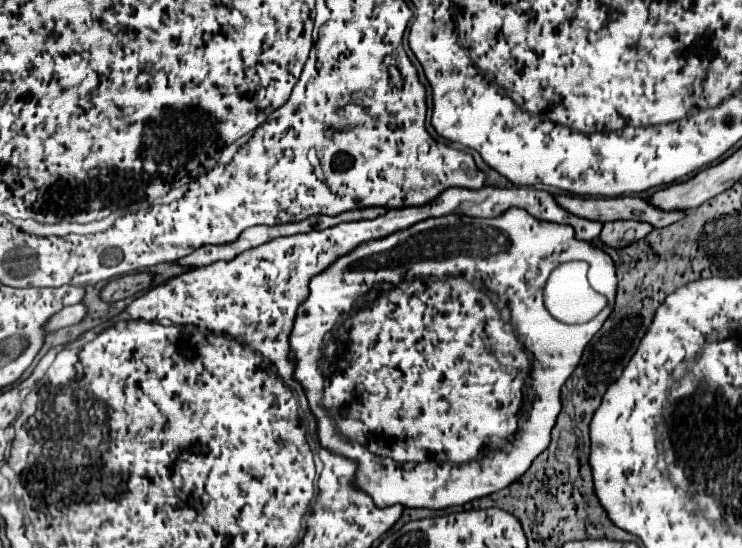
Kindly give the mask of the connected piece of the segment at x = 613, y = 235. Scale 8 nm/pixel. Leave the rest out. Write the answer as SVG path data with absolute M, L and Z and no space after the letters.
M617 220L617 222L611 222L611 224L603 224L599 238L607 246L623 248L623 246L635 242L635 240L641 240L651 230L653 230L651 224L643 224L643 222L635 222L635 220Z

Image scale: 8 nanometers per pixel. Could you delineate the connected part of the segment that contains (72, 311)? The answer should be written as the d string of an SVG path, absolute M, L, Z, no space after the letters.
M77 304L77 306L67 306L61 312L57 312L49 322L47 322L47 332L59 330L63 326L71 326L77 324L79 320L83 320L83 316L87 314L87 306L85 304Z

